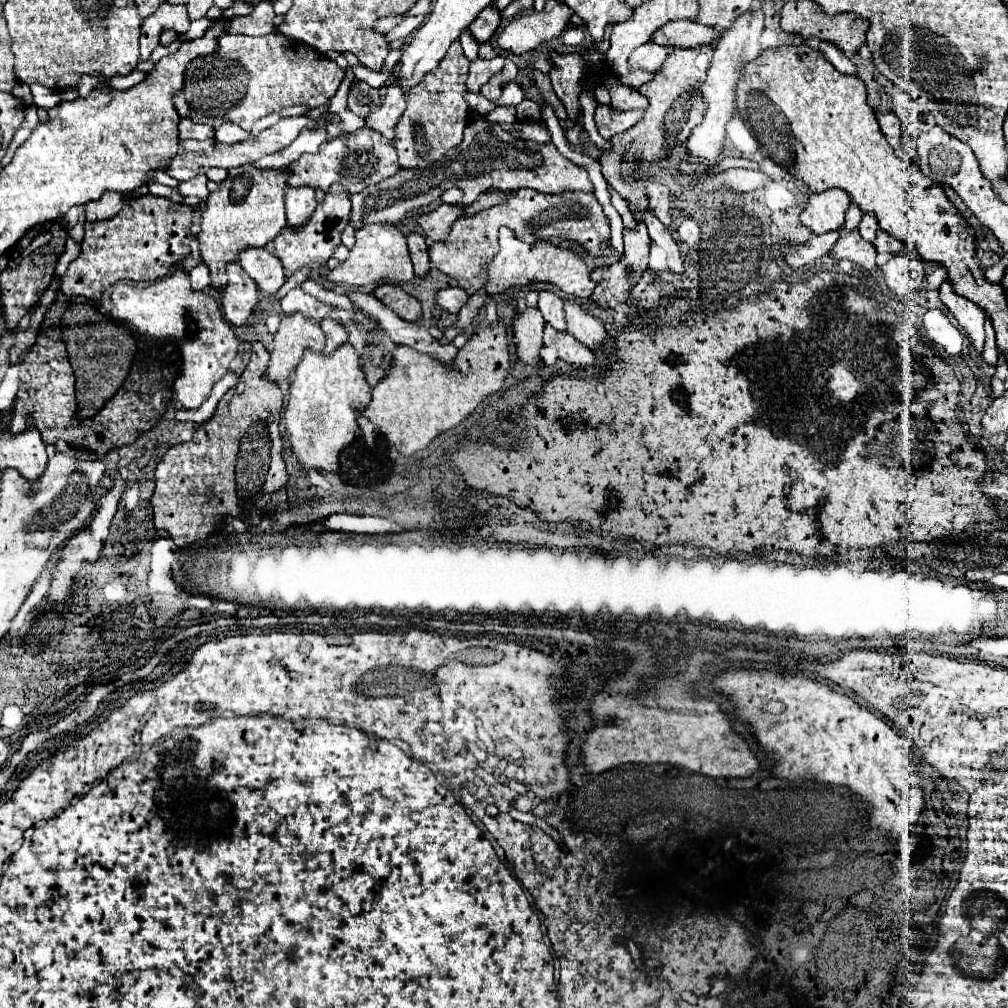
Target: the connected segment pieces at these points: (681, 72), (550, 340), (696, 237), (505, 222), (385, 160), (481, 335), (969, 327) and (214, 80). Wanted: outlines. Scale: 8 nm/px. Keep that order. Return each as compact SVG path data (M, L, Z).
M703 44L703 48L675 48L661 70L653 76L651 82L643 84L639 92L649 98L649 108L645 110L645 116L625 130L623 134L615 134L611 142L611 150L601 150L599 162L603 166L603 176L613 184L613 188L629 202L629 206L637 206L639 212L645 212L649 208L647 196L643 186L619 186L619 162L625 160L659 160L671 154L671 150L677 144L683 144L687 136L691 134L691 128L703 120L703 96L699 96L699 84L703 84L707 76L707 68L711 64L713 56L713 44Z
M545 324L543 342L545 342L545 346L553 346L557 350L559 358L575 368L593 368L595 366L593 352L585 344L579 344L575 338L571 338L569 332L555 332L555 328L551 328L551 324Z
M689 214L683 216L683 220L681 220L677 232L679 238L682 241L687 242L691 248L697 248L697 242L701 242L699 226L697 226L697 222L695 222Z
M531 188L515 190L507 202L493 206L489 210L477 212L473 216L459 218L443 242L435 242L429 248L429 258L433 266L439 268L443 274L457 280L457 284L467 292L477 292L487 276L483 274L483 264L487 264L497 254L497 230L501 226L513 228L515 236L525 242L535 240L549 240L553 236L563 236L567 240L581 242L585 250L593 256L599 256L601 250L609 244L609 220L603 218L601 204L589 192L563 192L563 194L539 194Z
M359 128L351 136L323 142L317 154L303 154L287 170L289 170L289 176L287 176L289 186L311 186L311 188L321 188L323 192L327 192L331 184L339 182L343 184L345 190L355 194L355 192L361 192L369 184L377 184L379 180L393 176L401 168L397 164L395 146L387 138L383 138L379 132L371 128Z
M497 320L493 324L487 324L477 330L477 336L471 336L467 344L457 352L455 360L451 364L443 364L439 360L433 360L431 356L425 356L417 350L411 350L409 346L397 344L397 348L391 352L391 366L385 372L383 380L373 388L373 400L367 404L367 408L359 414L359 426L365 436L365 442L375 448L375 438L383 436L389 440L401 454L415 454L417 450L425 448L437 434L457 426L465 416L469 416L475 406L485 400L491 392L501 390L503 380L509 370L509 354L507 354L507 328L503 320Z
M945 280L939 288L941 294L941 302L949 308L949 312L957 318L957 322L963 326L963 330L969 334L969 338L973 340L975 348L981 352L983 350L983 342L985 342L985 332L983 332L983 324L987 320L987 314L983 312L983 308L977 308L975 302L961 298L955 294L953 284L949 284L949 280Z
M279 32L261 38L229 34L219 38L219 50L215 54L195 58L187 66L183 92L193 122L219 128L229 120L249 132L255 120L285 106L305 104L315 108L325 104L335 96L343 78L345 70L333 60Z

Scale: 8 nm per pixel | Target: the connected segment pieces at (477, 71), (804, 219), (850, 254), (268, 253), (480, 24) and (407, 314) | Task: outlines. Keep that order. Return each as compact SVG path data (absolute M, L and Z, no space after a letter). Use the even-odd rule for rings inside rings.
M495 56L491 60L487 58L477 58L471 62L469 68L469 78L467 78L467 90L469 92L479 92L479 88L495 74L503 68L505 58L503 56Z
M827 190L827 192L811 192L799 220L803 226L813 230L815 234L825 234L829 230L837 230L845 222L845 210L851 198L843 190Z
M857 228L855 230L845 230L841 234L837 244L833 246L833 254L837 258L851 260L853 264L857 264L865 270L875 270L877 268L877 262L875 262L877 250L875 250L873 242L867 242L867 240L863 240L863 236L859 236Z
M273 242L267 248L247 248L239 254L239 264L267 294L277 292L285 282L285 270L273 256Z
M491 2L469 26L469 32L479 40L479 42L487 42L493 32L499 28L501 24L501 12L495 8L495 4Z
M381 284L375 288L375 296L389 306L393 312L397 312L403 320L417 320L421 316L421 304L417 298L407 294L401 286L393 284Z

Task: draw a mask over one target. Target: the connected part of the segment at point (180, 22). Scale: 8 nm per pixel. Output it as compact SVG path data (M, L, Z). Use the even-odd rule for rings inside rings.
M159 4L159 12L153 12L143 20L141 26L141 58L139 60L149 60L151 52L159 46L159 34L163 30L177 30L185 34L189 30L189 16L187 16L187 6L183 4Z

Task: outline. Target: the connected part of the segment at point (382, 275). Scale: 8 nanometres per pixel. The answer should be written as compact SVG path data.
M367 224L367 228L357 230L355 238L357 244L351 248L349 258L329 272L331 282L341 282L353 288L353 286L381 284L385 280L403 284L415 276L406 237L397 230L397 227L391 224Z

